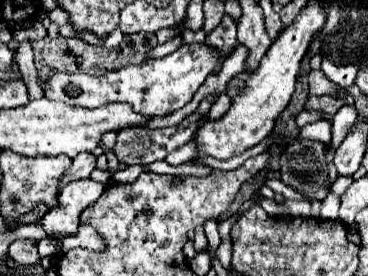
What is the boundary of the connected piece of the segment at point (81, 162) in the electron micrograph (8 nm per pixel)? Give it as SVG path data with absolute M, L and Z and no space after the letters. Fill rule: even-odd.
M84 152L84 154L78 154L74 160L72 160L72 168L66 170L66 176L62 176L62 184L58 184L58 194L60 190L72 182L72 180L80 180L80 178L88 178L90 172L96 168L96 156L90 154L90 152Z

